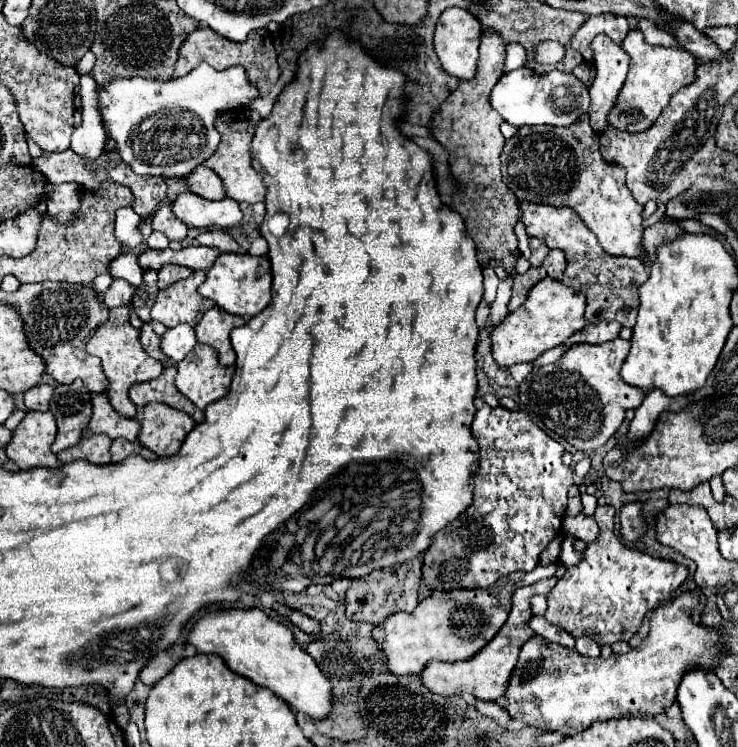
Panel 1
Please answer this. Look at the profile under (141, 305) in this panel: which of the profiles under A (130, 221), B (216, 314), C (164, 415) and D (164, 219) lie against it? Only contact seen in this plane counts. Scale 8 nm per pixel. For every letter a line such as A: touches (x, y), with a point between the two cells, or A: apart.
A: apart
B: apart
C: apart
D: apart

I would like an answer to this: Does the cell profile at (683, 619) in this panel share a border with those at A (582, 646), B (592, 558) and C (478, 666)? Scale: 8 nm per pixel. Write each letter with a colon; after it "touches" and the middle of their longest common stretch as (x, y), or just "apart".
A: touches (585, 656)
B: touches (667, 601)
C: touches (515, 665)

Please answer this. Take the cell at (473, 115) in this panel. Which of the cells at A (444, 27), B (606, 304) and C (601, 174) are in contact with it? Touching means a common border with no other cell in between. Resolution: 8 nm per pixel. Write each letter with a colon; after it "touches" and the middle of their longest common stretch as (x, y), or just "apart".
A: touches (478, 58)
B: touches (519, 210)
C: touches (502, 174)

